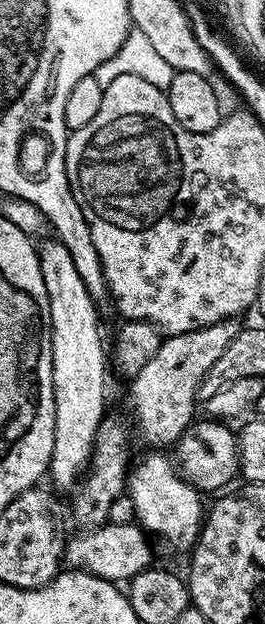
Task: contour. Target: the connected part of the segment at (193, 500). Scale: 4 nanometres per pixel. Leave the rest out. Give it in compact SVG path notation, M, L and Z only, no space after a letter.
M152 451L149 457L131 466L126 493L132 497L136 508L135 520L149 534L157 533L176 545L191 546L198 536L202 524L201 494L180 476L173 458L163 457L163 452Z

